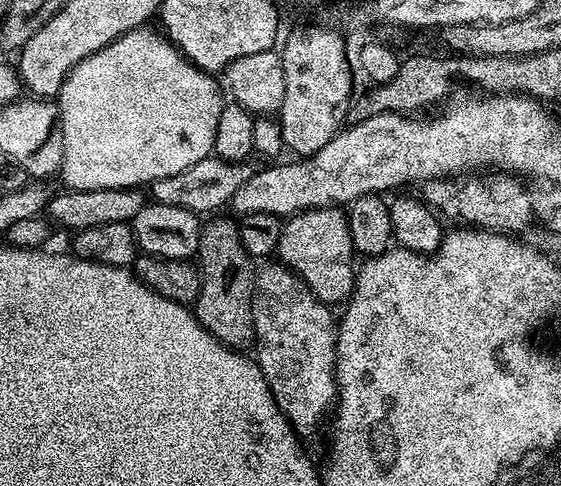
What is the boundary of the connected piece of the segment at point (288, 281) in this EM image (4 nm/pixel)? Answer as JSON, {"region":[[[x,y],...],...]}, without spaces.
{"region":[[[279,262],[268,264],[265,268],[261,267],[256,274],[256,289],[254,290],[254,302],[252,303],[254,310],[254,330],[256,331],[256,339],[254,341],[254,359],[259,364],[262,374],[266,378],[266,382],[270,386],[270,390],[274,394],[274,398],[278,402],[278,406],[282,410],[282,414],[292,424],[292,429],[296,431],[296,435],[301,438],[312,436],[320,428],[320,423],[324,419],[329,419],[330,413],[333,411],[338,389],[336,387],[336,334],[338,331],[338,320],[334,315],[332,317],[333,309],[329,305],[324,304],[318,299],[313,292],[308,289],[306,282],[297,272],[291,272],[290,269],[284,267]]]}

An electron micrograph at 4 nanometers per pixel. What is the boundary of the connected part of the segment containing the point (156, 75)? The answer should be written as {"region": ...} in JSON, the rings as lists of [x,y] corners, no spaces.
{"region":[[[145,26],[122,34],[102,50],[78,62],[60,88],[58,103],[64,125],[64,165],[58,176],[64,179],[63,187],[74,191],[139,189],[152,185],[158,178],[170,178],[170,174],[190,170],[194,162],[202,162],[213,155],[218,118],[222,118],[226,103],[223,95],[221,81],[193,64],[163,31],[155,32],[152,26]]]}

